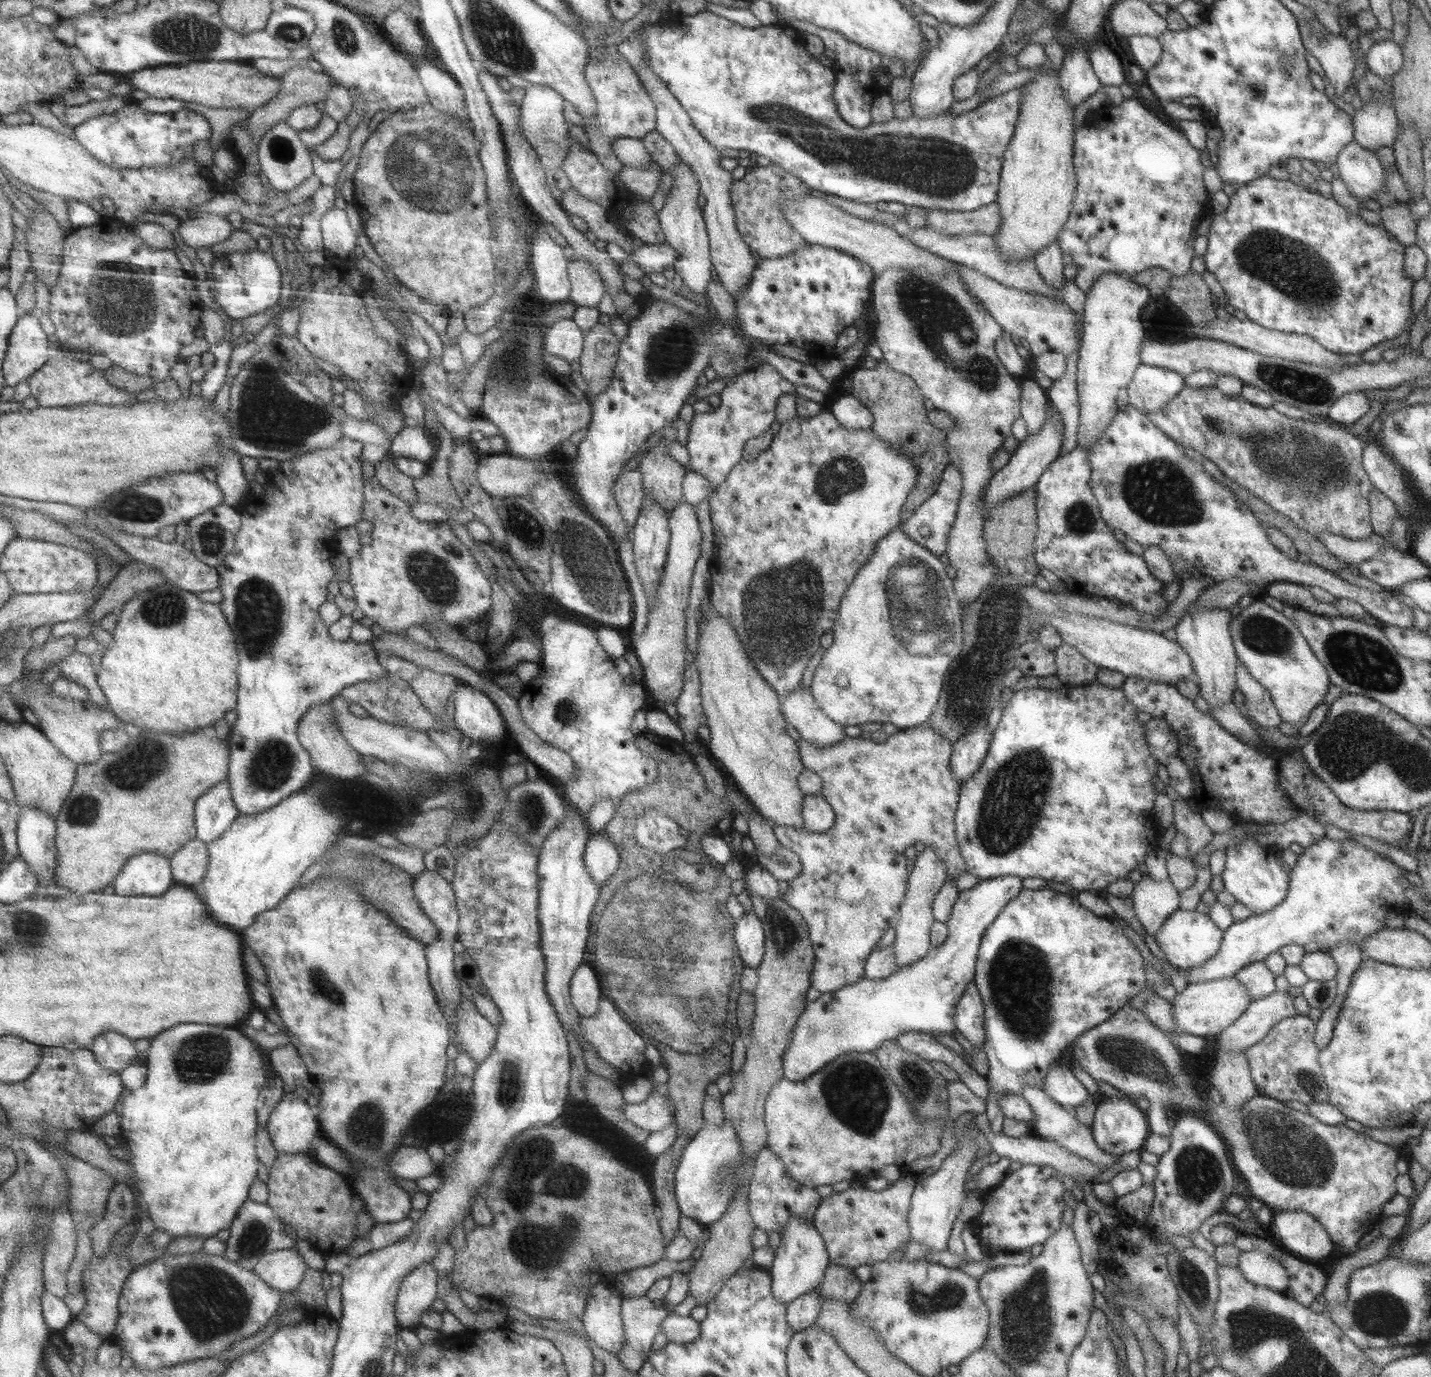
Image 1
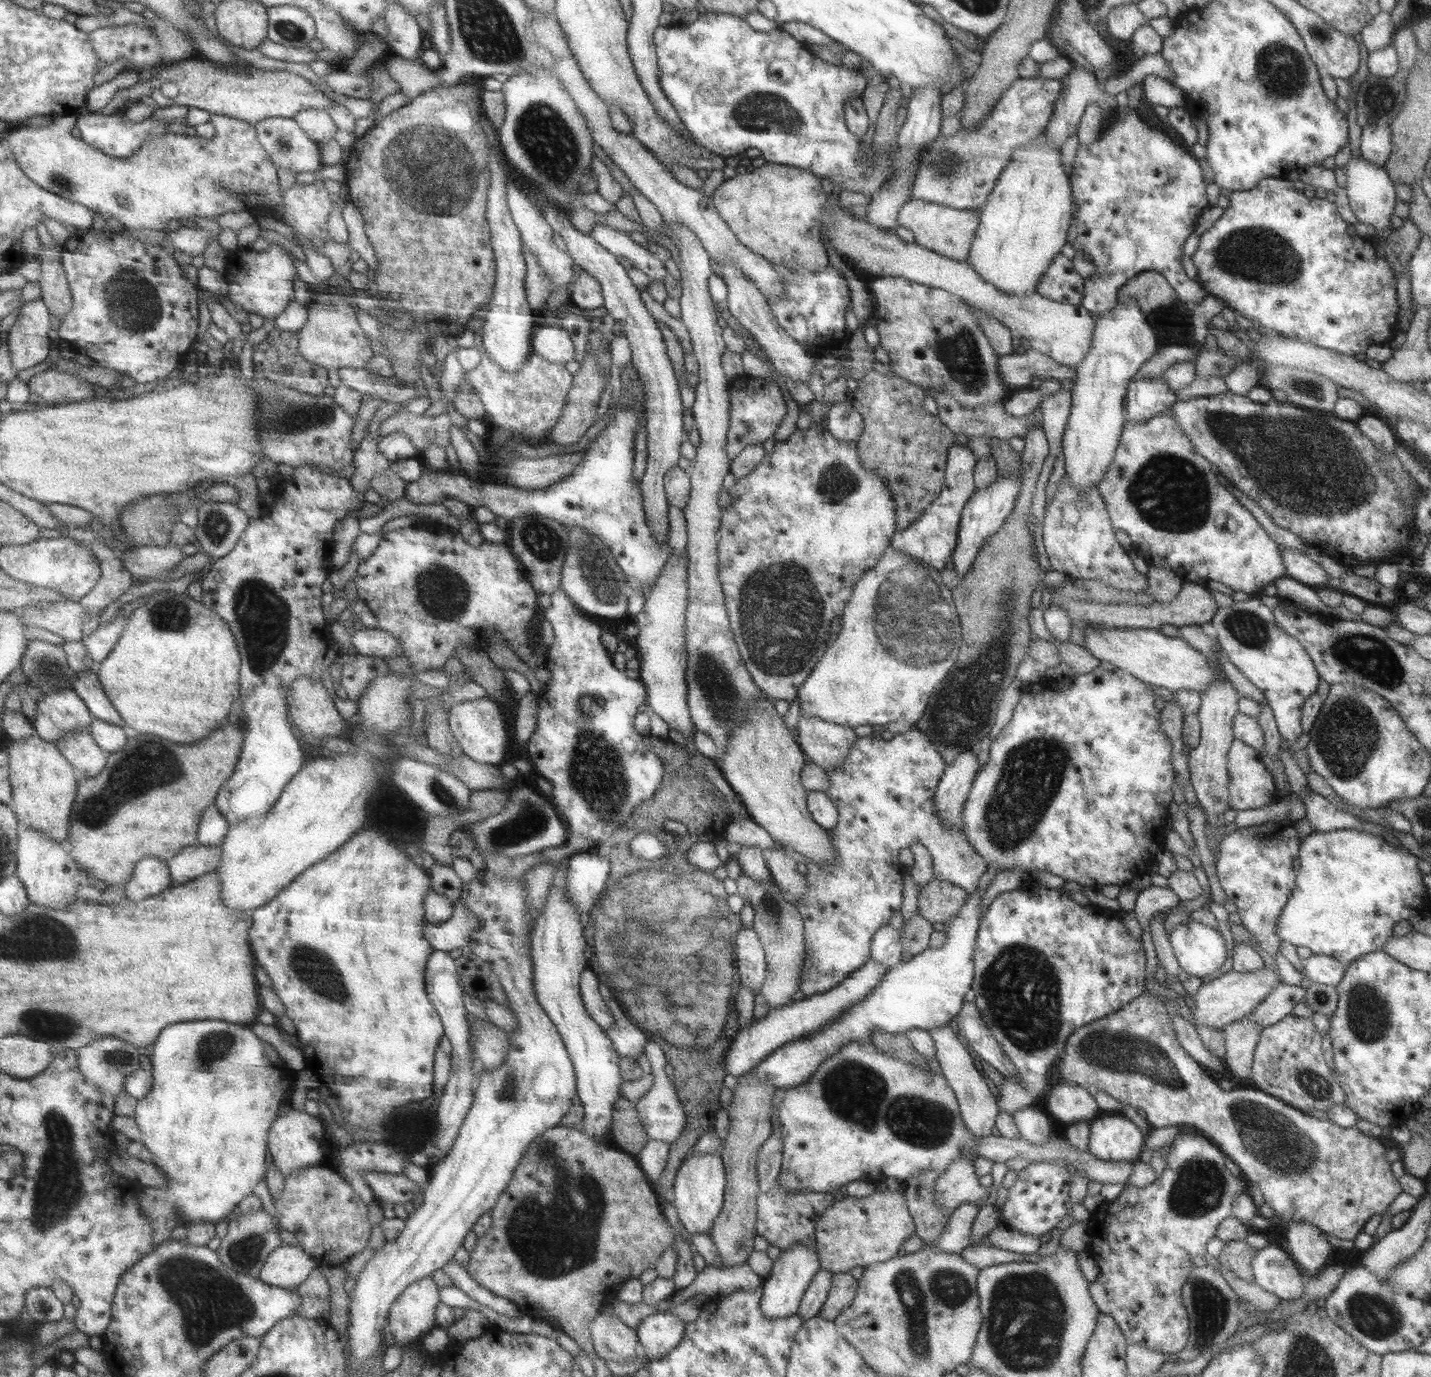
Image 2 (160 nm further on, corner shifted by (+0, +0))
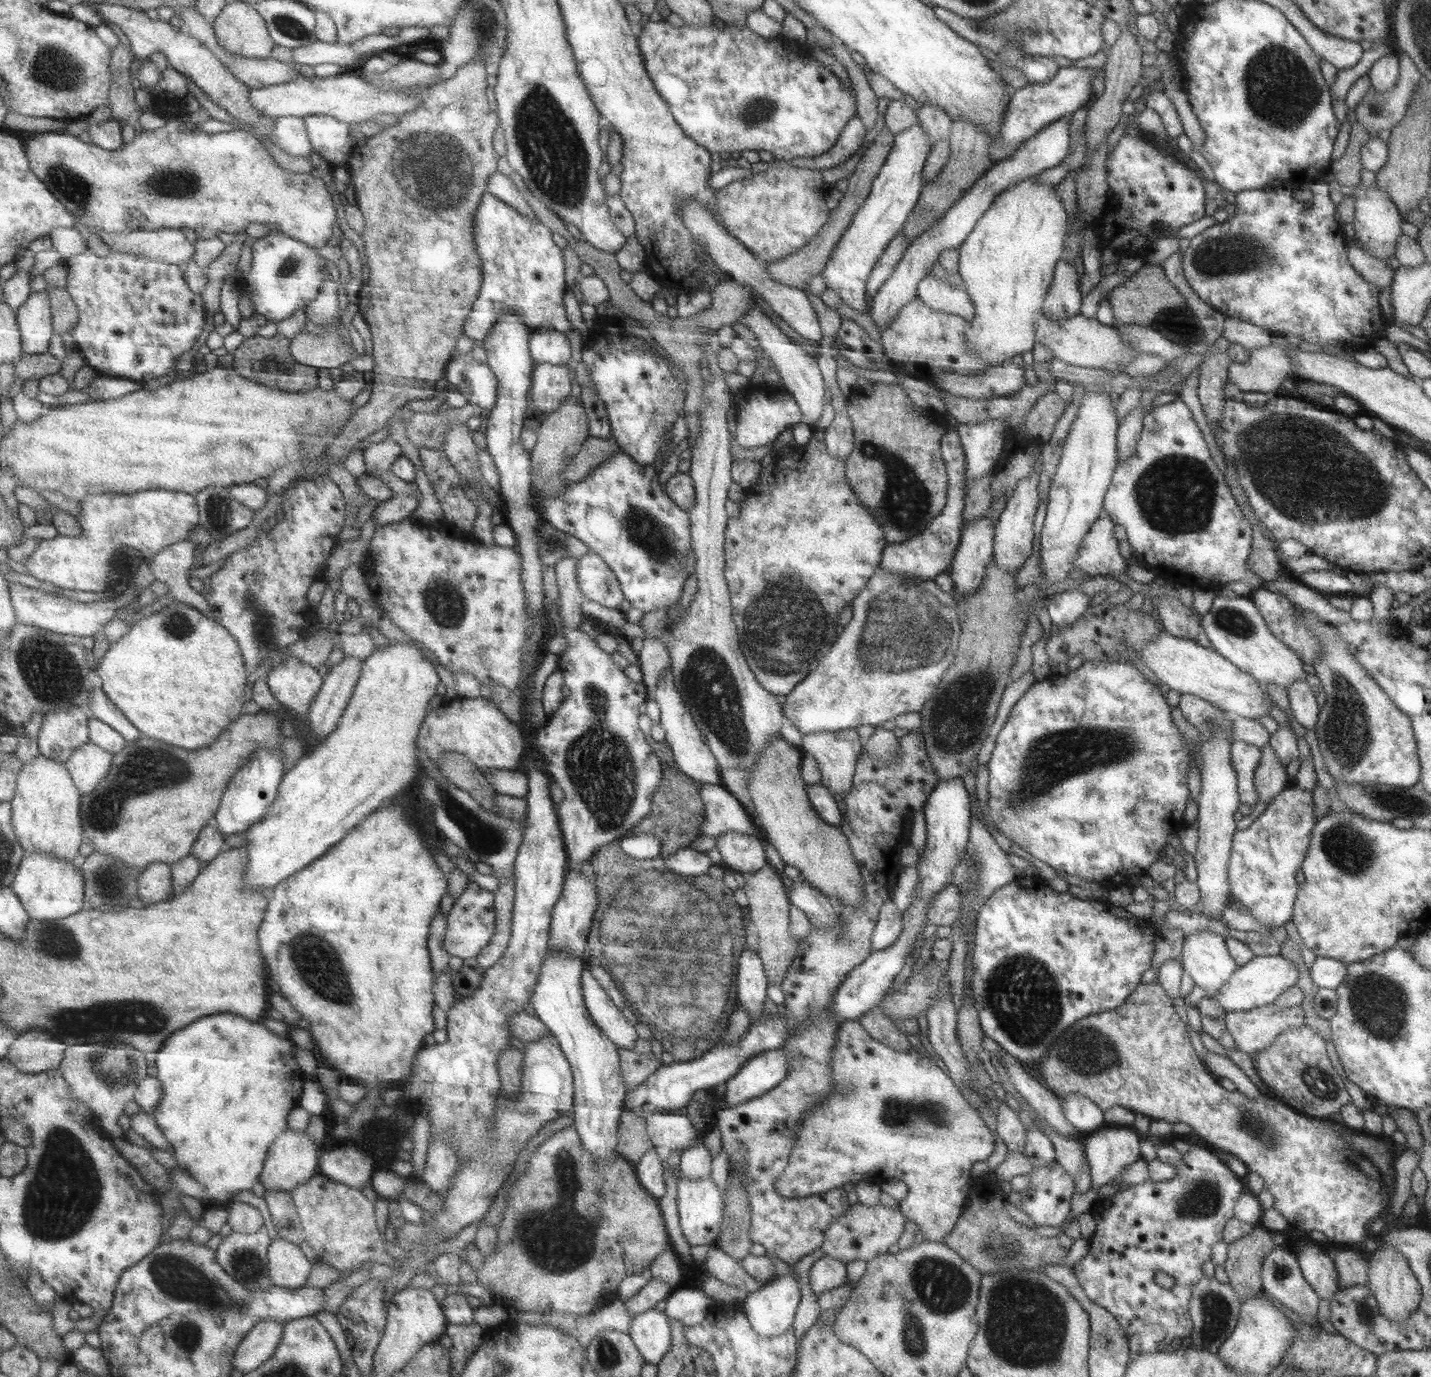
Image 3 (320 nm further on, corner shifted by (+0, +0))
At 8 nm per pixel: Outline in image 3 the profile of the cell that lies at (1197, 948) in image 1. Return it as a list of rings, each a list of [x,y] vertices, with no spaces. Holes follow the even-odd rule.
[[[1212,931],[1193,932],[1184,939],[1182,960],[1184,970],[1193,978],[1195,985],[1206,992],[1206,997],[1214,996],[1232,978],[1237,964],[1226,946],[1224,936]]]

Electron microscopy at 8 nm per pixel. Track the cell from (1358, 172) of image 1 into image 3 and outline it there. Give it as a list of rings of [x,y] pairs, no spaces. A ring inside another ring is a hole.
[[[1378,184],[1369,190],[1358,190],[1354,195],[1354,229],[1356,229],[1356,239],[1360,240],[1363,248],[1376,258],[1387,261],[1390,266],[1389,258],[1395,255],[1396,243],[1402,237],[1400,225],[1404,218],[1401,216],[1398,207],[1390,201],[1390,197],[1378,189]]]

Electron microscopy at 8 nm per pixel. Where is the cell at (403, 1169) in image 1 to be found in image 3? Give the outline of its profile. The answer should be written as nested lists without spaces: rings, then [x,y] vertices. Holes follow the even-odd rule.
[[[352,1146],[322,1153],[320,1173],[354,1189],[362,1190],[364,1186],[370,1184],[374,1170],[376,1158]]]

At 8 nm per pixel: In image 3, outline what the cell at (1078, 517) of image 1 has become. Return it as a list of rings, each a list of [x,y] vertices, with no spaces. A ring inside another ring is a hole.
[[[1103,509],[1098,520],[1082,539],[1073,562],[1076,570],[1082,570],[1091,576],[1128,572],[1130,565],[1127,565],[1128,560],[1120,555],[1114,525],[1112,517]]]

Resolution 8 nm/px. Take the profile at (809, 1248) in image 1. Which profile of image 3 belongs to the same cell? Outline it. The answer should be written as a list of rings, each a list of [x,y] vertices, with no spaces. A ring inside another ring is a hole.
[[[792,1268],[792,1275],[777,1275],[774,1280],[764,1283],[761,1285],[761,1288],[759,1288],[756,1292],[750,1293],[746,1295],[746,1298],[743,1298],[743,1309],[746,1313],[746,1316],[748,1317],[748,1320],[750,1321],[750,1324],[752,1325],[752,1328],[761,1336],[761,1338],[775,1338],[778,1336],[781,1336],[781,1334],[784,1334],[787,1330],[790,1330],[793,1328],[793,1322],[795,1319],[795,1314],[799,1305],[801,1299],[801,1292],[800,1292],[800,1285],[798,1284],[797,1278],[795,1278],[795,1274],[793,1274],[793,1268]]]

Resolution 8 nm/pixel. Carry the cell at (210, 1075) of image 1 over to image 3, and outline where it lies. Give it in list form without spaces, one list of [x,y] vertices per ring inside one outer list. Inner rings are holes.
[[[214,1014],[214,1016],[208,1016],[208,1018],[202,1018],[202,1020],[194,1022],[194,1026],[188,1026],[186,1030],[178,1030],[178,1034],[174,1033],[174,1036],[171,1036],[166,1041],[166,1044],[158,1053],[156,1066],[159,1070],[158,1077],[164,1083],[165,1097],[154,1116],[158,1119],[158,1124],[166,1134],[166,1138],[170,1140],[176,1160],[186,1165],[188,1172],[202,1186],[208,1188],[210,1197],[207,1200],[202,1200],[206,1207],[227,1206],[233,1201],[234,1192],[252,1190],[256,1184],[260,1183],[262,1171],[265,1169],[270,1155],[269,1150],[273,1149],[274,1143],[290,1129],[290,1114],[292,1114],[294,1108],[301,1106],[301,1100],[305,1093],[305,1084],[307,1083],[294,1046],[295,1043],[289,1035],[276,1034],[262,1021],[252,1022],[252,1020],[242,1018],[238,1014]]]

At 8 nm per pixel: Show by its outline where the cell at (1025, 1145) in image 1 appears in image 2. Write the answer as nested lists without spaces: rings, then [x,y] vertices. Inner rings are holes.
[[[871,1039],[847,1042],[836,1054],[822,1061],[810,1081],[787,1088],[777,1111],[783,1144],[782,1170],[778,1176],[778,1185],[784,1193],[832,1193],[857,1180],[870,1181],[881,1186],[888,1178],[895,1178],[906,1191],[905,1203],[915,1222],[915,1234],[925,1244],[940,1238],[951,1217],[936,1202],[934,1183],[938,1174],[942,1174],[963,1156],[965,1149],[970,1149],[978,1153],[978,1157],[988,1158],[994,1163],[1006,1163],[1010,1158],[1022,1156],[1030,1160],[1030,1163],[1054,1162],[1064,1166],[1071,1165],[1078,1171],[1084,1171],[1090,1180],[1102,1184],[1126,1186],[1135,1169],[1135,1162],[1132,1161],[1106,1161],[1094,1157],[1088,1149],[1078,1151],[1064,1136],[1060,1143],[1053,1138],[1046,1145],[1040,1146],[1026,1143],[1022,1137],[1010,1139],[990,1135],[977,1139],[962,1124],[959,1102],[945,1075],[894,1058],[881,1051]]]

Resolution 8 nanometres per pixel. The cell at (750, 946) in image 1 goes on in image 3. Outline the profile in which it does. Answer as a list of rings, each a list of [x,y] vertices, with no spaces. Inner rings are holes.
[[[747,944],[737,961],[737,1002],[745,1008],[754,1023],[763,1016],[761,1012],[767,999],[769,980],[762,959]]]

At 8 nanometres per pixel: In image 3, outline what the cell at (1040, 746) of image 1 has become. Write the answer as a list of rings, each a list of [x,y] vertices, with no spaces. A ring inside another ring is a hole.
[[[1086,661],[1066,676],[1052,675],[1030,686],[1023,698],[1016,702],[1006,724],[998,733],[987,767],[990,771],[989,813],[997,830],[1063,875],[1076,875],[1082,880],[1093,881],[1107,888],[1128,884],[1131,876],[1149,874],[1151,866],[1160,861],[1161,850],[1169,844],[1169,836],[1186,826],[1185,810],[1190,797],[1190,754],[1186,740],[1174,725],[1171,708],[1159,687],[1146,680],[1130,663]]]

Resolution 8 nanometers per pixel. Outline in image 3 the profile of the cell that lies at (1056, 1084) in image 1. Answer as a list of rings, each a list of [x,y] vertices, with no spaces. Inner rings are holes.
[[[1073,1094],[1061,1099],[1064,1116],[1082,1134],[1087,1135],[1098,1131],[1106,1125],[1104,1112],[1100,1107],[1081,1094]]]

